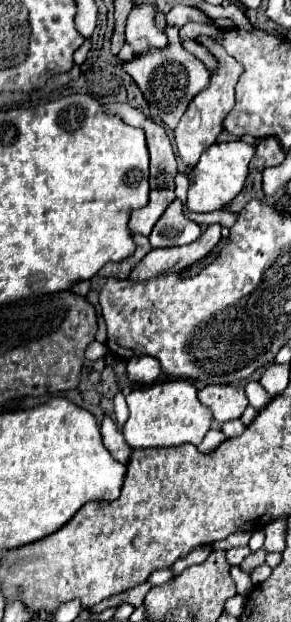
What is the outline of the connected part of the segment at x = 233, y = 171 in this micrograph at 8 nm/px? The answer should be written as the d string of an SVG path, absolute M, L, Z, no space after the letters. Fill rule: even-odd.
M242 140L210 146L190 172L190 190L188 190L186 208L190 212L212 212L224 208L242 190L248 174L248 162L252 156L254 156L254 146Z

